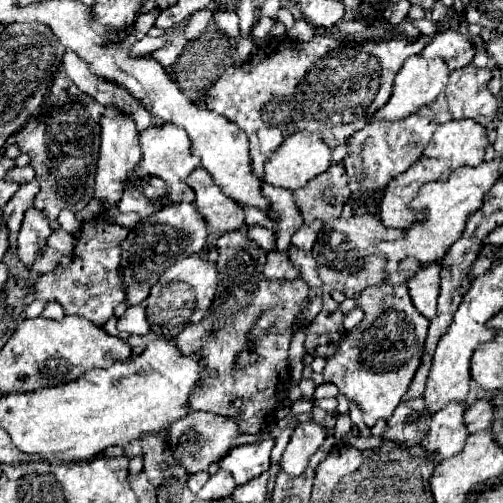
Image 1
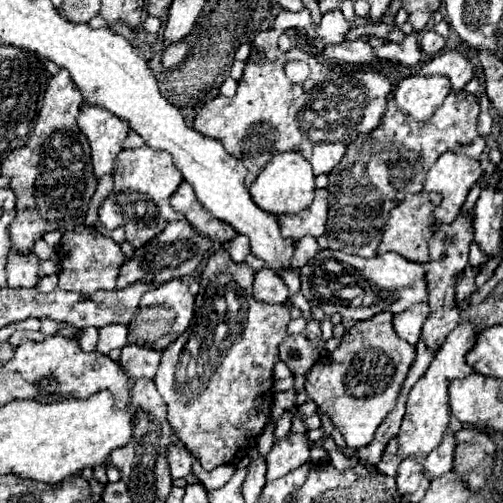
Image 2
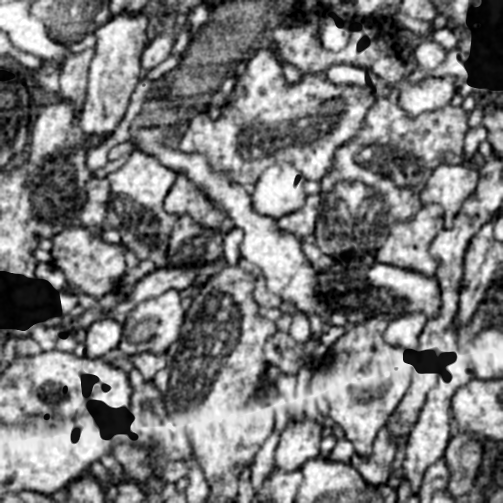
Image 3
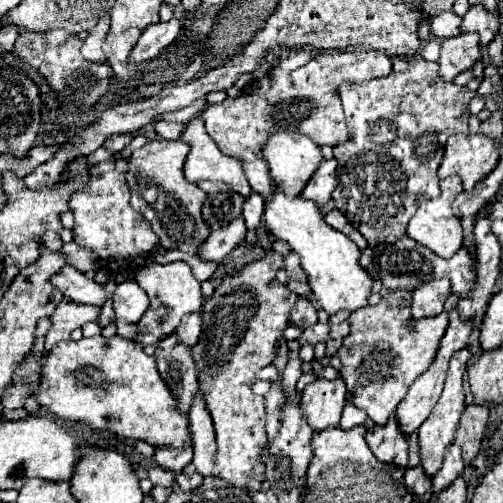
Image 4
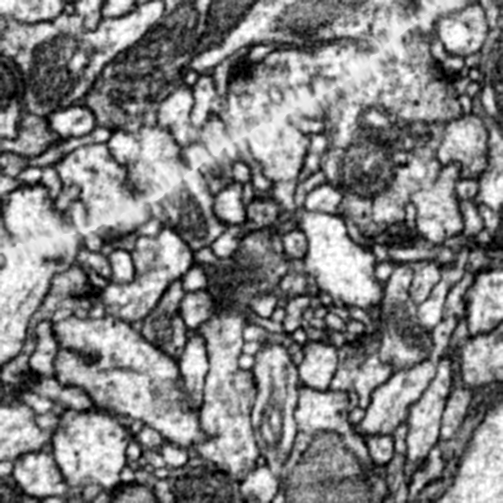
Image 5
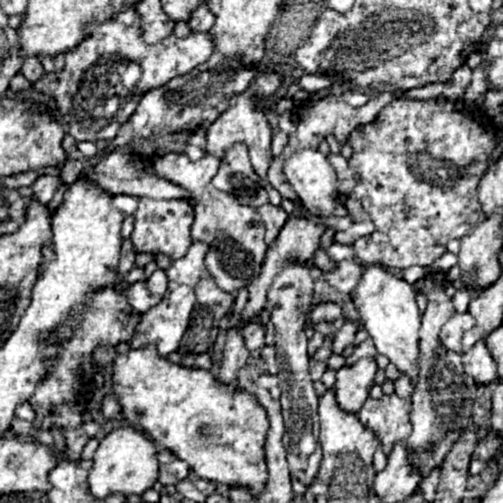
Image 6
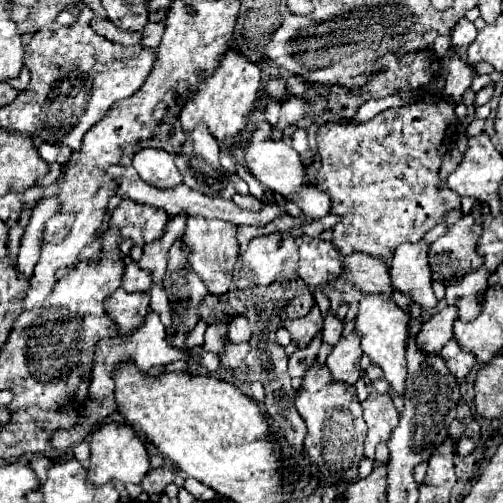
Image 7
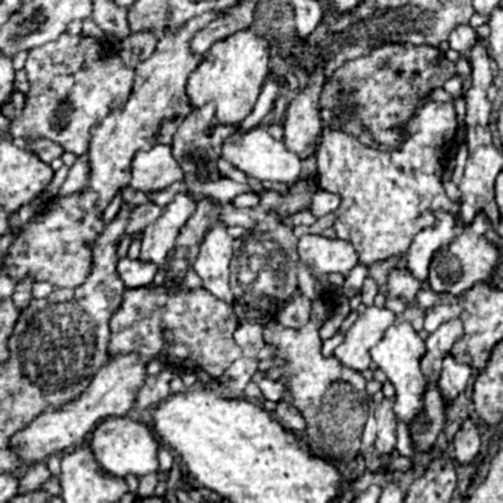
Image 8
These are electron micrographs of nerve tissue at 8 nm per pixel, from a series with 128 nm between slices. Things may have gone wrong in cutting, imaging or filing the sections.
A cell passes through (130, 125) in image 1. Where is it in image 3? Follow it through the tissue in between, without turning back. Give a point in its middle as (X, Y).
(121, 41)

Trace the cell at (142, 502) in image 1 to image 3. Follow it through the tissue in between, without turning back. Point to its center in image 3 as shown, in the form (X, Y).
(129, 496)

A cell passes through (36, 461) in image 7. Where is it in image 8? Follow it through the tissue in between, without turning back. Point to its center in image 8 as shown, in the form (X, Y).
(34, 480)

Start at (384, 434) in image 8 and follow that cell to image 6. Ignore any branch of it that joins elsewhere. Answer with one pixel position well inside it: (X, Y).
(389, 416)

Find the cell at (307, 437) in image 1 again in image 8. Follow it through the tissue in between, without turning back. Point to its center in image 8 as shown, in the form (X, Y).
(368, 330)

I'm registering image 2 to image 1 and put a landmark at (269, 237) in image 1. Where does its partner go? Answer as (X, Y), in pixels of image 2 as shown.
(254, 260)

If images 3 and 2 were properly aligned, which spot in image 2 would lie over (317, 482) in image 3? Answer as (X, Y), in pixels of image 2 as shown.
(312, 478)

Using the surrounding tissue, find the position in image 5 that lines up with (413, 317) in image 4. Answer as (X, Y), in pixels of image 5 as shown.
(402, 295)

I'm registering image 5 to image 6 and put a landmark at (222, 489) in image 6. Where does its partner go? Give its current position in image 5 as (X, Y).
(196, 461)

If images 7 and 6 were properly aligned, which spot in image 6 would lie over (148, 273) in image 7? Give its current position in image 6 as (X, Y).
(173, 272)

